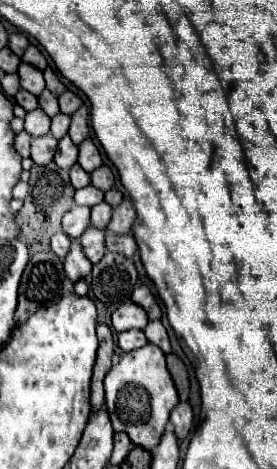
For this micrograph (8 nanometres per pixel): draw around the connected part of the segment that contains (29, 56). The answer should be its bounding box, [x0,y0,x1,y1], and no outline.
[22,44,48,70]

